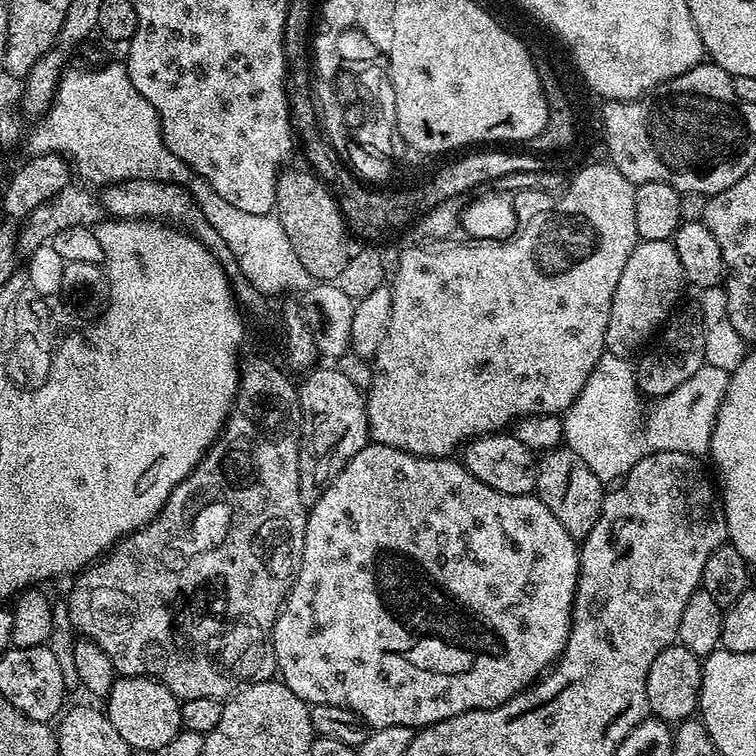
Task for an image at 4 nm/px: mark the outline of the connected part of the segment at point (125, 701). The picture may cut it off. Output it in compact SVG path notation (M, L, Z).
M120 676L114 682L106 704L110 722L114 722L114 730L118 730L129 748L137 753L159 753L166 742L170 742L170 738L180 732L181 701L165 684L149 676Z

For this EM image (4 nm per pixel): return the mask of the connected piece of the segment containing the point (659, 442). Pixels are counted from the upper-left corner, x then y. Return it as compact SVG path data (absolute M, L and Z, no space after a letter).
M605 354L594 366L590 378L586 378L586 386L582 386L576 401L563 413L564 444L574 454L578 454L578 458L586 462L586 466L590 466L590 470L594 470L594 474L598 474L598 478L605 482L619 481L627 476L639 460L655 452L685 452L691 456L707 457L712 446L714 422L728 389L729 375L726 370L705 363L698 374L694 374L694 378L686 378L686 382L682 382L682 386L678 386L670 394L653 399L649 403L652 405L648 408L648 417L644 420L645 401L642 399L640 387L636 385L633 365L623 356Z

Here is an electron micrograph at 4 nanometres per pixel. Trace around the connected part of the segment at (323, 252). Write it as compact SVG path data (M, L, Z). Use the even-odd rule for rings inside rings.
M281 171L276 180L275 214L278 216L286 235L306 272L316 282L334 282L341 276L343 267L352 253L350 233L344 216L336 202L335 193L319 175L311 171Z

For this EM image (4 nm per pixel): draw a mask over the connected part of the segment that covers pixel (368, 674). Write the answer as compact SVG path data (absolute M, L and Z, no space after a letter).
M369 442L346 462L345 468L330 482L322 496L307 509L307 514L308 521L306 522L300 569L296 575L296 581L292 583L292 588L288 591L288 596L284 600L284 606L280 609L276 625L272 631L272 645L276 655L279 679L287 688L294 690L294 694L298 694L298 698L302 698L305 704L309 706L325 704L326 706L349 708L354 710L354 714L358 714L364 719L369 729L406 726L413 730L419 730L428 724L442 722L446 718L454 718L463 712L478 710L479 708L496 708L500 704L505 704L507 700L514 698L524 689L532 687L556 663L556 657L562 655L564 647L568 645L568 635L572 629L572 603L576 593L576 583L580 577L580 549L578 541L568 533L566 526L562 526L562 522L558 522L558 518L554 518L554 514L550 514L550 510L546 510L546 506L541 502L539 496L535 494L530 496L502 494L498 490L486 486L486 482L478 482L478 478L474 478L474 474L470 474L470 470L466 470L463 463L456 458L415 456L409 452L398 450L394 446L382 446L375 442Z

